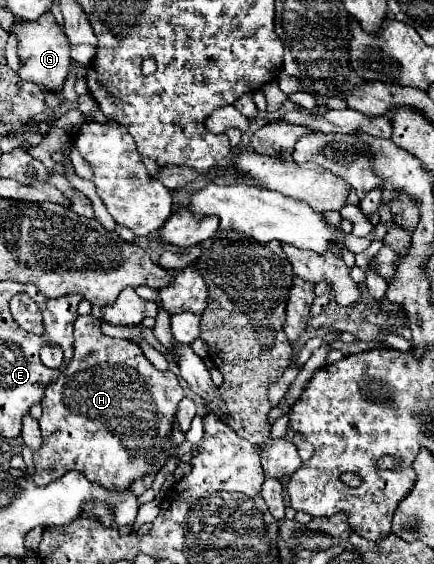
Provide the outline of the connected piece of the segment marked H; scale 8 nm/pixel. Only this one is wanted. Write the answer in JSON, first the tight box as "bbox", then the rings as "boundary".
{"bbox":[34,315,192,489],"boundary":[[[92,315],[78,317],[74,323],[74,359],[68,363],[64,371],[60,371],[58,379],[46,387],[42,399],[42,447],[34,453],[34,481],[44,485],[46,481],[54,481],[62,477],[66,471],[76,469],[90,477],[90,481],[98,481],[108,489],[124,489],[132,485],[144,473],[156,471],[166,465],[170,455],[184,455],[192,451],[192,443],[184,443],[184,447],[172,447],[170,433],[178,403],[184,399],[184,389],[178,383],[178,377],[172,371],[158,371],[140,351],[140,347],[132,341],[112,339],[100,331],[100,319]]]}

